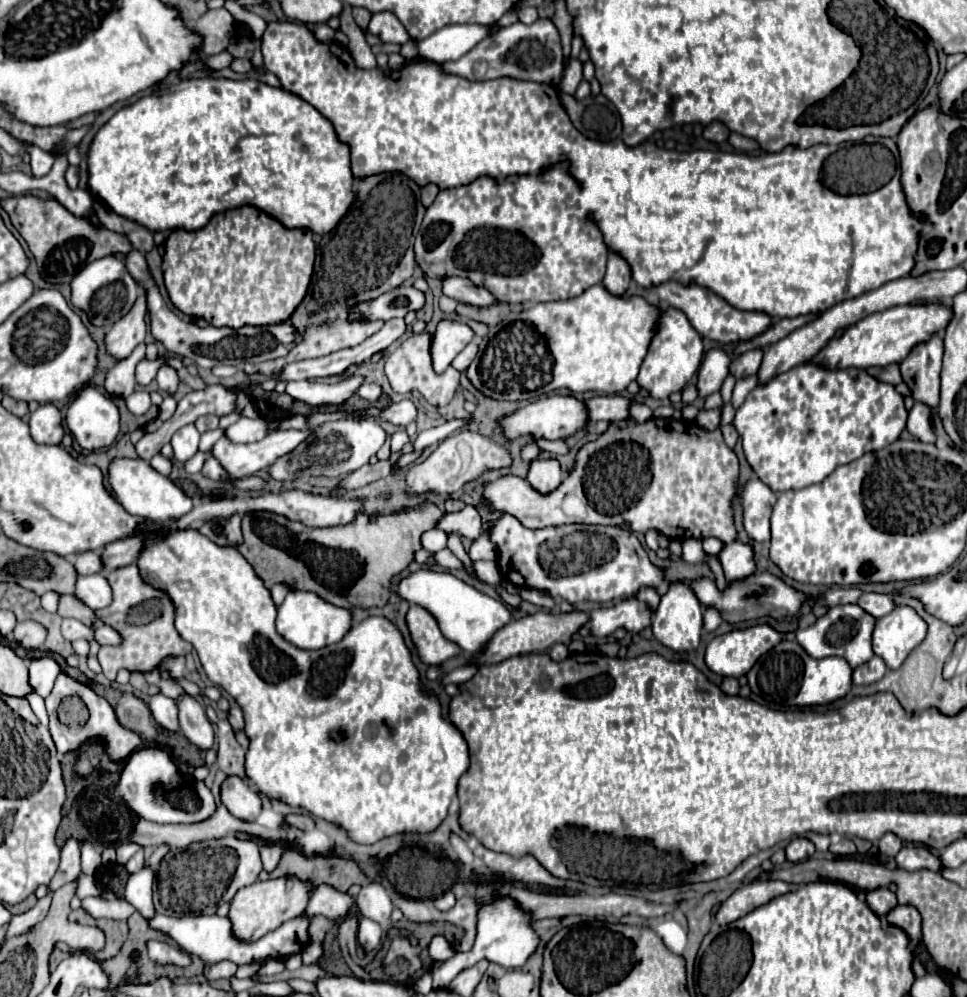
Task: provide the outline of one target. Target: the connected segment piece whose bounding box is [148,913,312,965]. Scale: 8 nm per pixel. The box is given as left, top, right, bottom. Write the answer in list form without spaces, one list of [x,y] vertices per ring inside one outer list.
[[[156,913],[154,917],[148,919],[148,925],[168,937],[172,937],[186,953],[192,953],[192,955],[200,955],[204,959],[204,949],[216,949],[216,961],[222,961],[222,959],[228,959],[236,965],[264,965],[272,959],[284,959],[284,957],[292,957],[296,953],[302,953],[306,949],[306,945],[310,943],[310,917],[306,915],[300,915],[288,923],[282,923],[276,931],[270,931],[268,935],[260,937],[258,941],[252,941],[252,943],[246,943],[246,941],[240,941],[238,937],[234,937],[234,931],[232,931],[232,923],[228,917],[220,917],[220,915],[192,915],[192,917],[168,917],[168,915],[162,915],[162,913]]]

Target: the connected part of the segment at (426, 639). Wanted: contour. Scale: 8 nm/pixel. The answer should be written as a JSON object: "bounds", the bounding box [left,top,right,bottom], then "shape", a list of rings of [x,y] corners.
{"bounds":[406,605,460,665],"shape":[[[410,605],[406,621],[412,633],[412,641],[424,663],[428,665],[444,663],[460,653],[460,647],[442,635],[438,621],[424,607]]]}

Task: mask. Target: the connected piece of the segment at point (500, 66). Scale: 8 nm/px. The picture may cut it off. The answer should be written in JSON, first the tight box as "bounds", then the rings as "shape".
{"bounds":[442,19,564,83],"shape":[[[538,19],[532,25],[514,23],[510,27],[502,27],[494,37],[482,39],[472,51],[468,51],[458,61],[442,63],[444,71],[472,79],[486,81],[496,77],[514,77],[514,79],[532,79],[538,83],[560,83],[564,65],[562,65],[562,45],[560,33],[550,19]]]}

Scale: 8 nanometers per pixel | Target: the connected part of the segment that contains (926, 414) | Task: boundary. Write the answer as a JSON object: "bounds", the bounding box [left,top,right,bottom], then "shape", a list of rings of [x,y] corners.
{"bounds":[906,403,936,443],"shape":[[[914,403],[914,407],[910,409],[906,429],[924,443],[936,441],[936,433],[930,429],[930,411],[922,403]]]}

